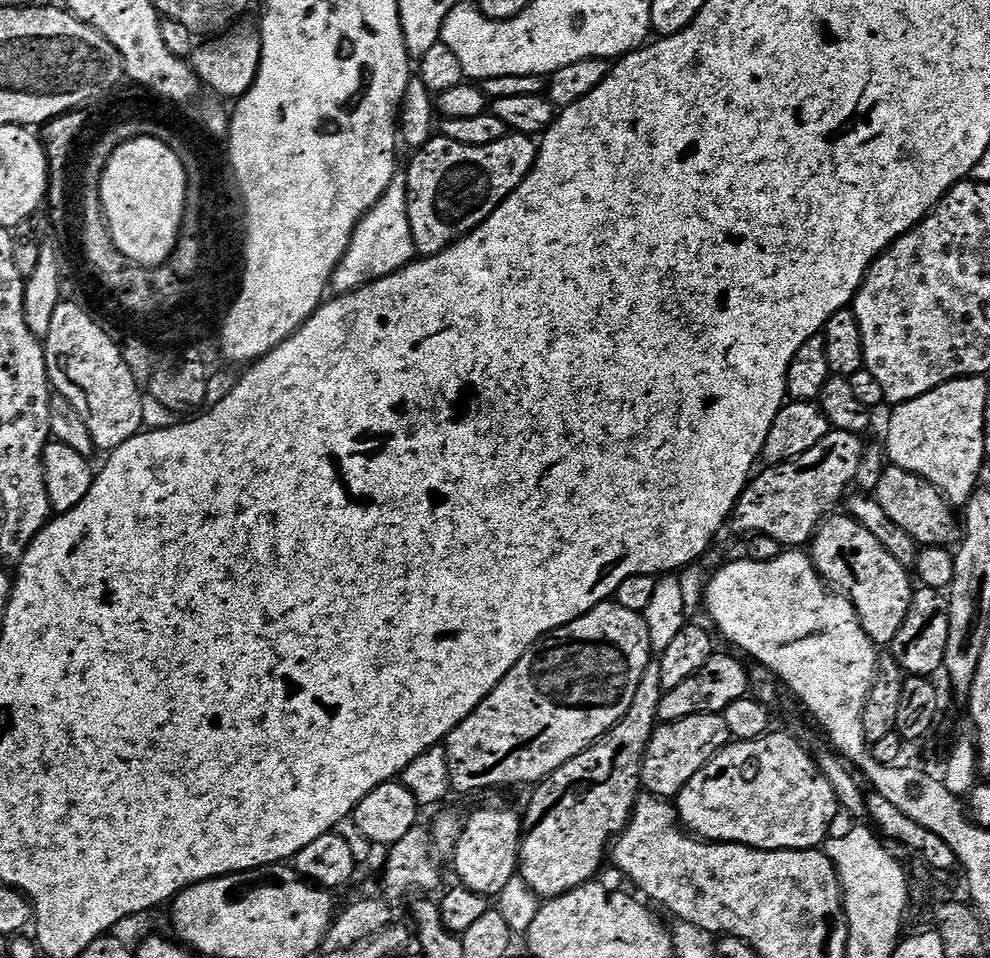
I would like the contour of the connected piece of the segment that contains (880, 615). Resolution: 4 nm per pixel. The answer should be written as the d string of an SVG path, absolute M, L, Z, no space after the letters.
M836 514L820 525L810 541L810 555L817 572L833 589L852 601L866 634L878 646L891 646L912 605L914 587L903 563L888 551L870 530L847 514Z

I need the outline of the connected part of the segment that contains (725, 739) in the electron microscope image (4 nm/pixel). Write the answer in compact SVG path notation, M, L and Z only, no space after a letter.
M700 714L691 721L692 728L672 728L661 723L652 733L652 741L644 755L642 784L653 797L675 798L704 765L722 748L728 747L730 737L726 722L716 714Z

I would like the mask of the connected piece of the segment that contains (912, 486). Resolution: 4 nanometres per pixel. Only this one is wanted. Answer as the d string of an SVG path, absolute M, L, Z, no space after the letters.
M895 466L885 467L880 483L875 490L875 498L890 514L890 522L894 522L908 537L920 546L948 546L951 540L955 541L958 536L958 516L954 513L953 505L942 495L930 482L926 482L921 476L915 476L913 472L907 472Z

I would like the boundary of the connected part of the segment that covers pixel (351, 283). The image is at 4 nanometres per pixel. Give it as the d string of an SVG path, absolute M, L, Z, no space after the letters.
M400 170L375 207L360 220L342 262L334 270L331 291L337 297L357 292L376 280L386 278L395 272L403 272L404 267L413 263L417 256L414 234L408 217L408 174L407 171Z

